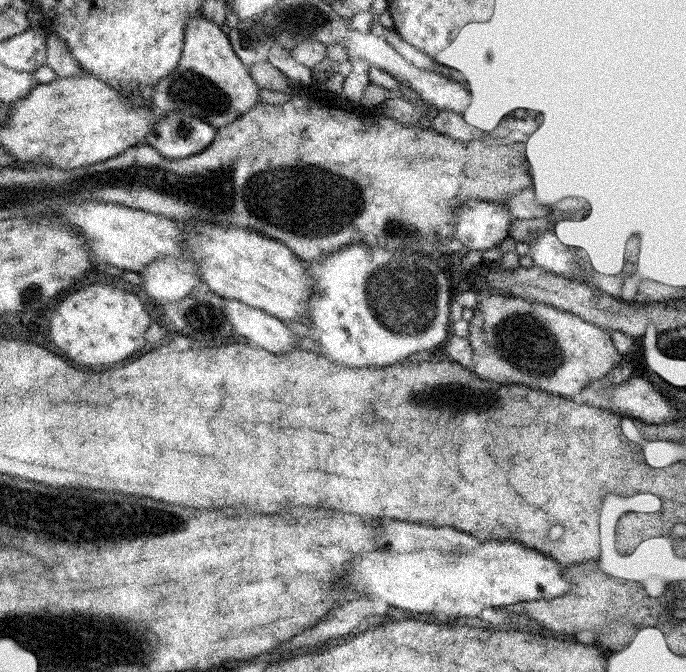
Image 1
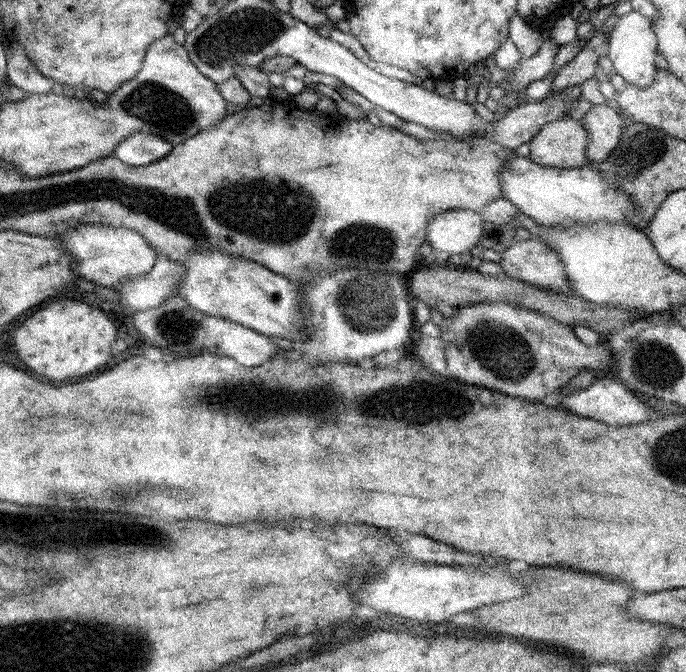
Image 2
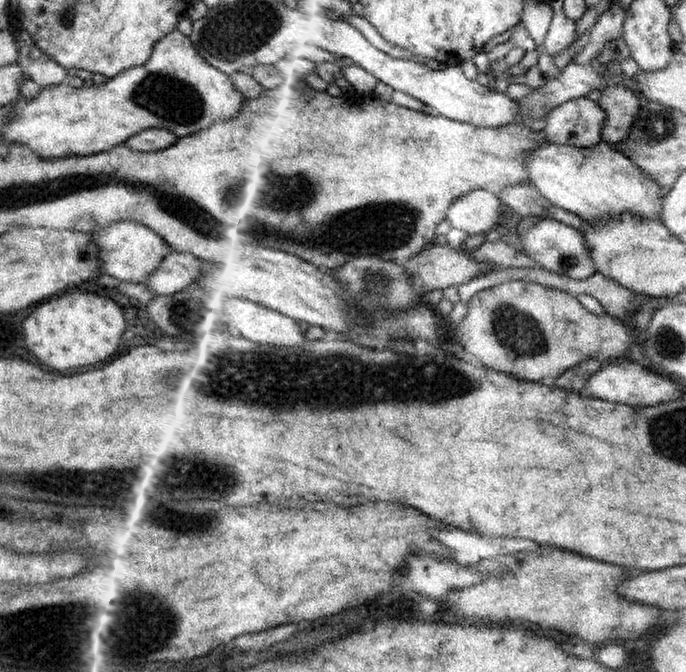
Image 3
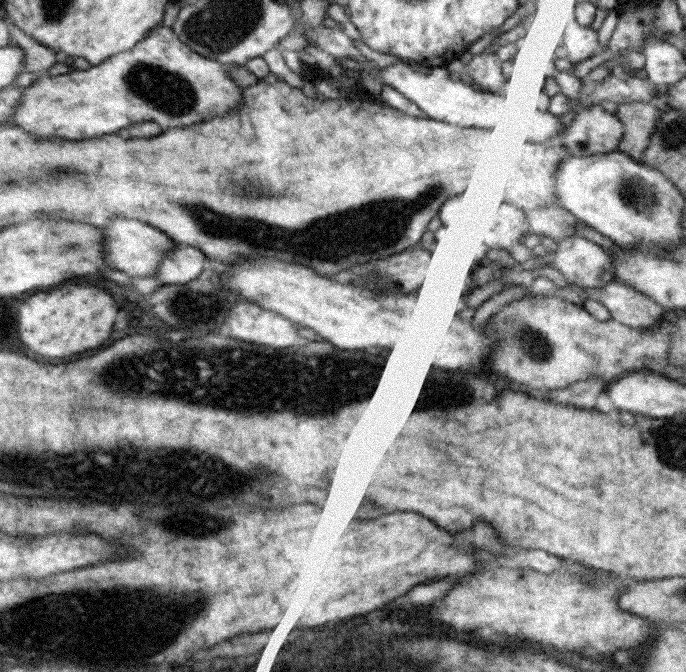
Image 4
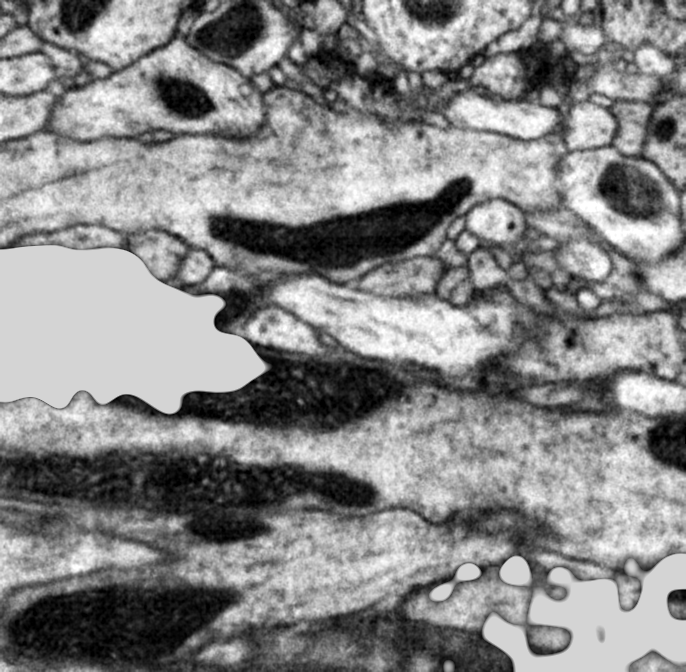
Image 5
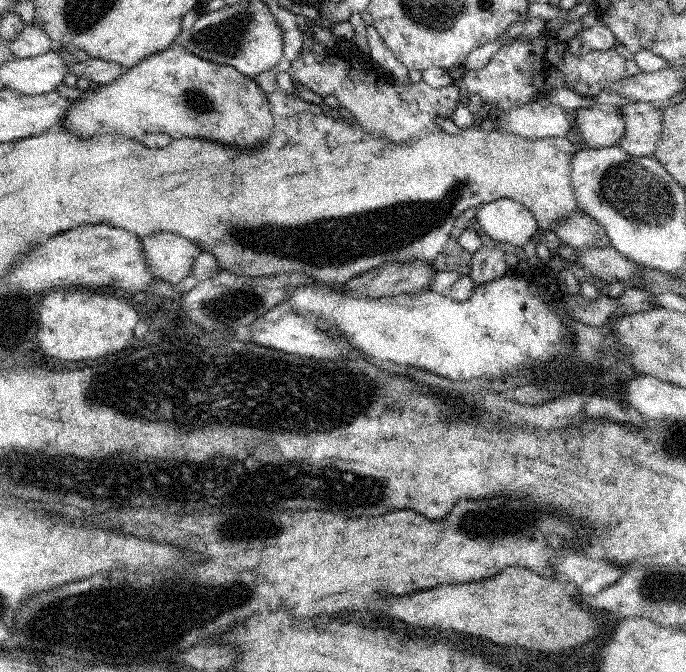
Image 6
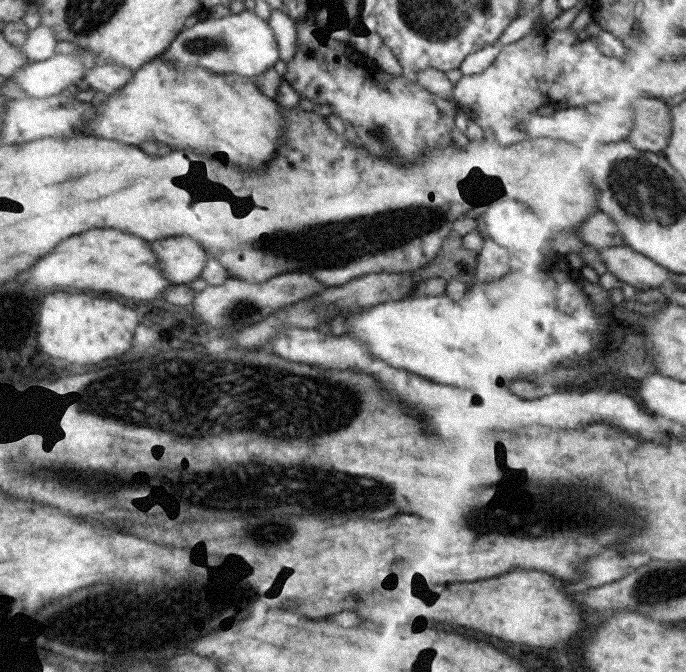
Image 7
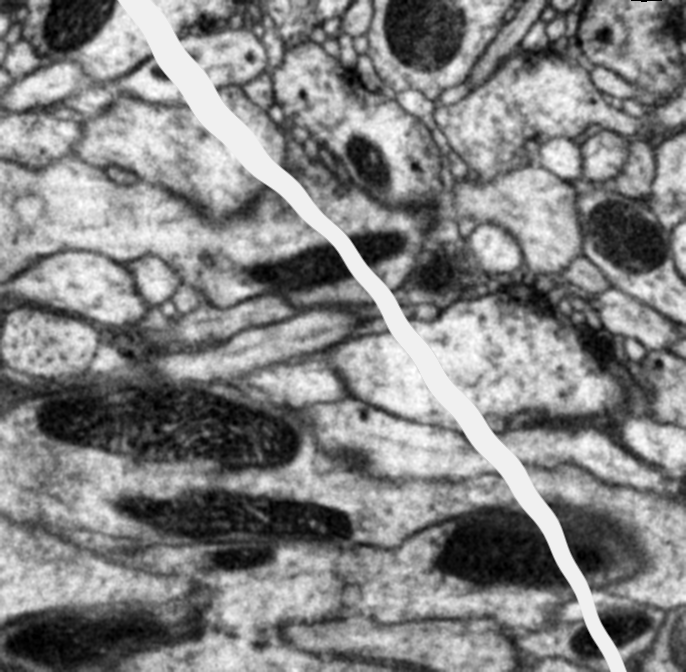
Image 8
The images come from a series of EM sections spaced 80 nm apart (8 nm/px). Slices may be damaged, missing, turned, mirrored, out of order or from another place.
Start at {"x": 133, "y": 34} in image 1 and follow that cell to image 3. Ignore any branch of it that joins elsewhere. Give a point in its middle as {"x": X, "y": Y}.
{"x": 101, "y": 7}

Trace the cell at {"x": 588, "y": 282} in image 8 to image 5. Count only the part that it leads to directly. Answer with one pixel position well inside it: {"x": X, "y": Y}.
{"x": 560, "y": 224}

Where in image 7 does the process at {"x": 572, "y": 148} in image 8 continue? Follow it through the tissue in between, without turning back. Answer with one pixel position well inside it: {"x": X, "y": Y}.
{"x": 573, "y": 125}

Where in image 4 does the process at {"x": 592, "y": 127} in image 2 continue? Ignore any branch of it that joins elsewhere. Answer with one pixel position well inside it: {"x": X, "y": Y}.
{"x": 639, "y": 118}

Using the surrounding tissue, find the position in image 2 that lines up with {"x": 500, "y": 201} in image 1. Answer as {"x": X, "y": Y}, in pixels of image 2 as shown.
{"x": 461, "y": 205}

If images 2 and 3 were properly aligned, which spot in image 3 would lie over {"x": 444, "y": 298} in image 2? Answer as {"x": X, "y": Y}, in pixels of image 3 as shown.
{"x": 453, "y": 277}

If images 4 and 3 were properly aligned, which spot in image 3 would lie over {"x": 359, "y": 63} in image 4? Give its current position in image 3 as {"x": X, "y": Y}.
{"x": 374, "y": 63}

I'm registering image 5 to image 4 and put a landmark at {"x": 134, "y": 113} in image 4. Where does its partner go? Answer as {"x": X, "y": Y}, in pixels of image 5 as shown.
{"x": 148, "y": 119}

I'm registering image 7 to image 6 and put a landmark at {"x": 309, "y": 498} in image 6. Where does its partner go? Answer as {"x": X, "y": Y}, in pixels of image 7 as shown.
{"x": 307, "y": 502}

